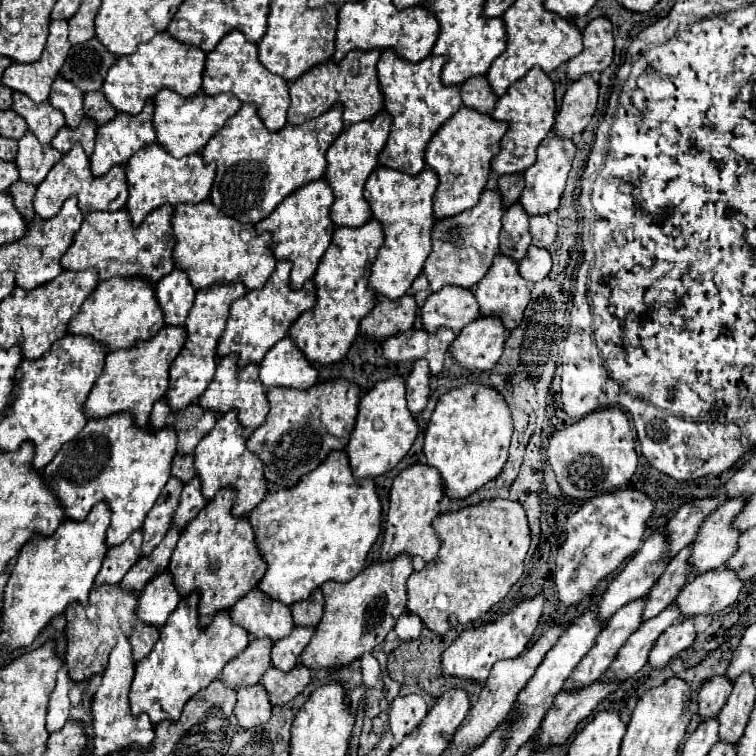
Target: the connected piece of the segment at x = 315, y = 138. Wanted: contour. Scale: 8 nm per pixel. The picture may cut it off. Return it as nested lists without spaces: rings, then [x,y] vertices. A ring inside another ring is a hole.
[[[252,104],[242,108],[202,148],[204,164],[216,162],[216,178],[210,190],[212,204],[240,224],[258,224],[294,190],[320,180],[326,172],[326,152],[342,132],[342,108],[330,108],[320,118],[300,126],[284,126],[280,132],[266,130]]]

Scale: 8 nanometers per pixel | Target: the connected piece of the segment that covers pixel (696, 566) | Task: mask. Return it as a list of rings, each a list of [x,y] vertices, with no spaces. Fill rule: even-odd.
[[[732,498],[716,508],[716,512],[708,514],[708,520],[700,526],[696,540],[690,544],[690,568],[692,574],[704,574],[708,570],[716,570],[724,566],[724,562],[736,552],[736,540],[740,532],[732,526],[732,518],[736,512],[744,508],[746,498]]]

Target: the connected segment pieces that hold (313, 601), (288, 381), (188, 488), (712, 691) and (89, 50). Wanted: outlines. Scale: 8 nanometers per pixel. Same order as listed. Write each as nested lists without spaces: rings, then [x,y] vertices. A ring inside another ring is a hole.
[[[314,592],[308,600],[292,604],[290,610],[292,610],[292,616],[294,616],[294,626],[312,626],[312,628],[316,628],[316,624],[320,622],[322,610],[324,610],[322,594]]]
[[[286,336],[276,346],[270,348],[260,364],[260,382],[264,388],[284,386],[284,388],[310,388],[318,380],[318,370],[308,364],[304,354]]]
[[[194,478],[190,480],[184,488],[182,488],[182,494],[180,494],[180,504],[172,516],[172,522],[178,530],[184,530],[188,526],[188,522],[206,506],[206,500],[202,496],[202,490],[200,490],[200,480]]]
[[[716,676],[704,682],[704,686],[698,692],[698,714],[702,720],[716,718],[722,706],[726,704],[728,696],[732,692],[732,682],[728,682],[724,676]]]
[[[96,38],[72,46],[64,66],[58,76],[76,84],[80,92],[98,92],[102,88],[108,68],[116,62],[116,56],[110,54]]]

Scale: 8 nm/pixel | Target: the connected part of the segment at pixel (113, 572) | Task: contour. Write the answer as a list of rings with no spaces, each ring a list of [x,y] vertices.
[[[134,532],[124,544],[114,546],[108,550],[108,556],[104,556],[104,564],[96,576],[96,586],[100,584],[118,584],[126,572],[136,564],[142,544],[142,532]]]

